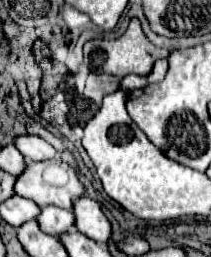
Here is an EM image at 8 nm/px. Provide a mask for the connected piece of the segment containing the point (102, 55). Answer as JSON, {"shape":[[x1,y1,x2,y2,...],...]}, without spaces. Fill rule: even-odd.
{"shape":[[130,19,130,25,126,29,126,33,114,41,106,41,106,39,92,39,84,45,84,65,92,71,92,73,108,73,108,75,116,75,116,77,124,77,124,75,148,75,156,63,158,55,156,55,156,47,146,39,140,21,138,19]]}

